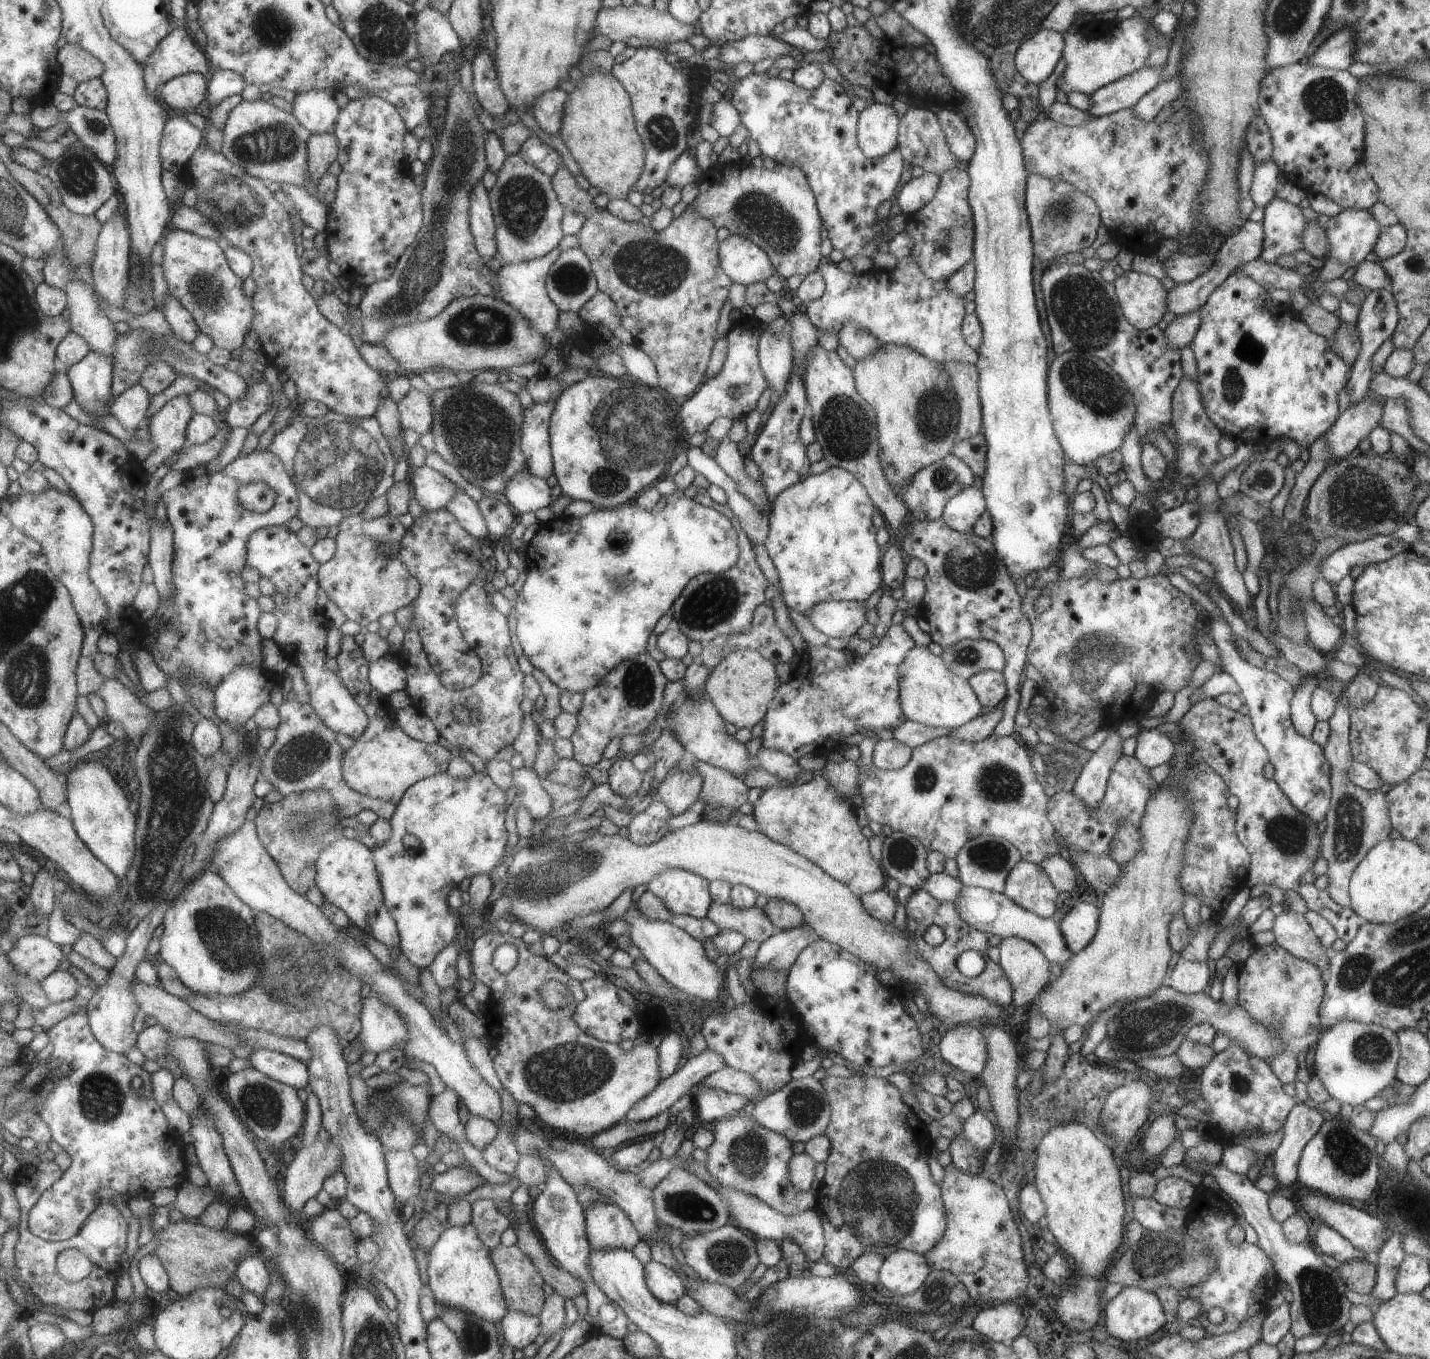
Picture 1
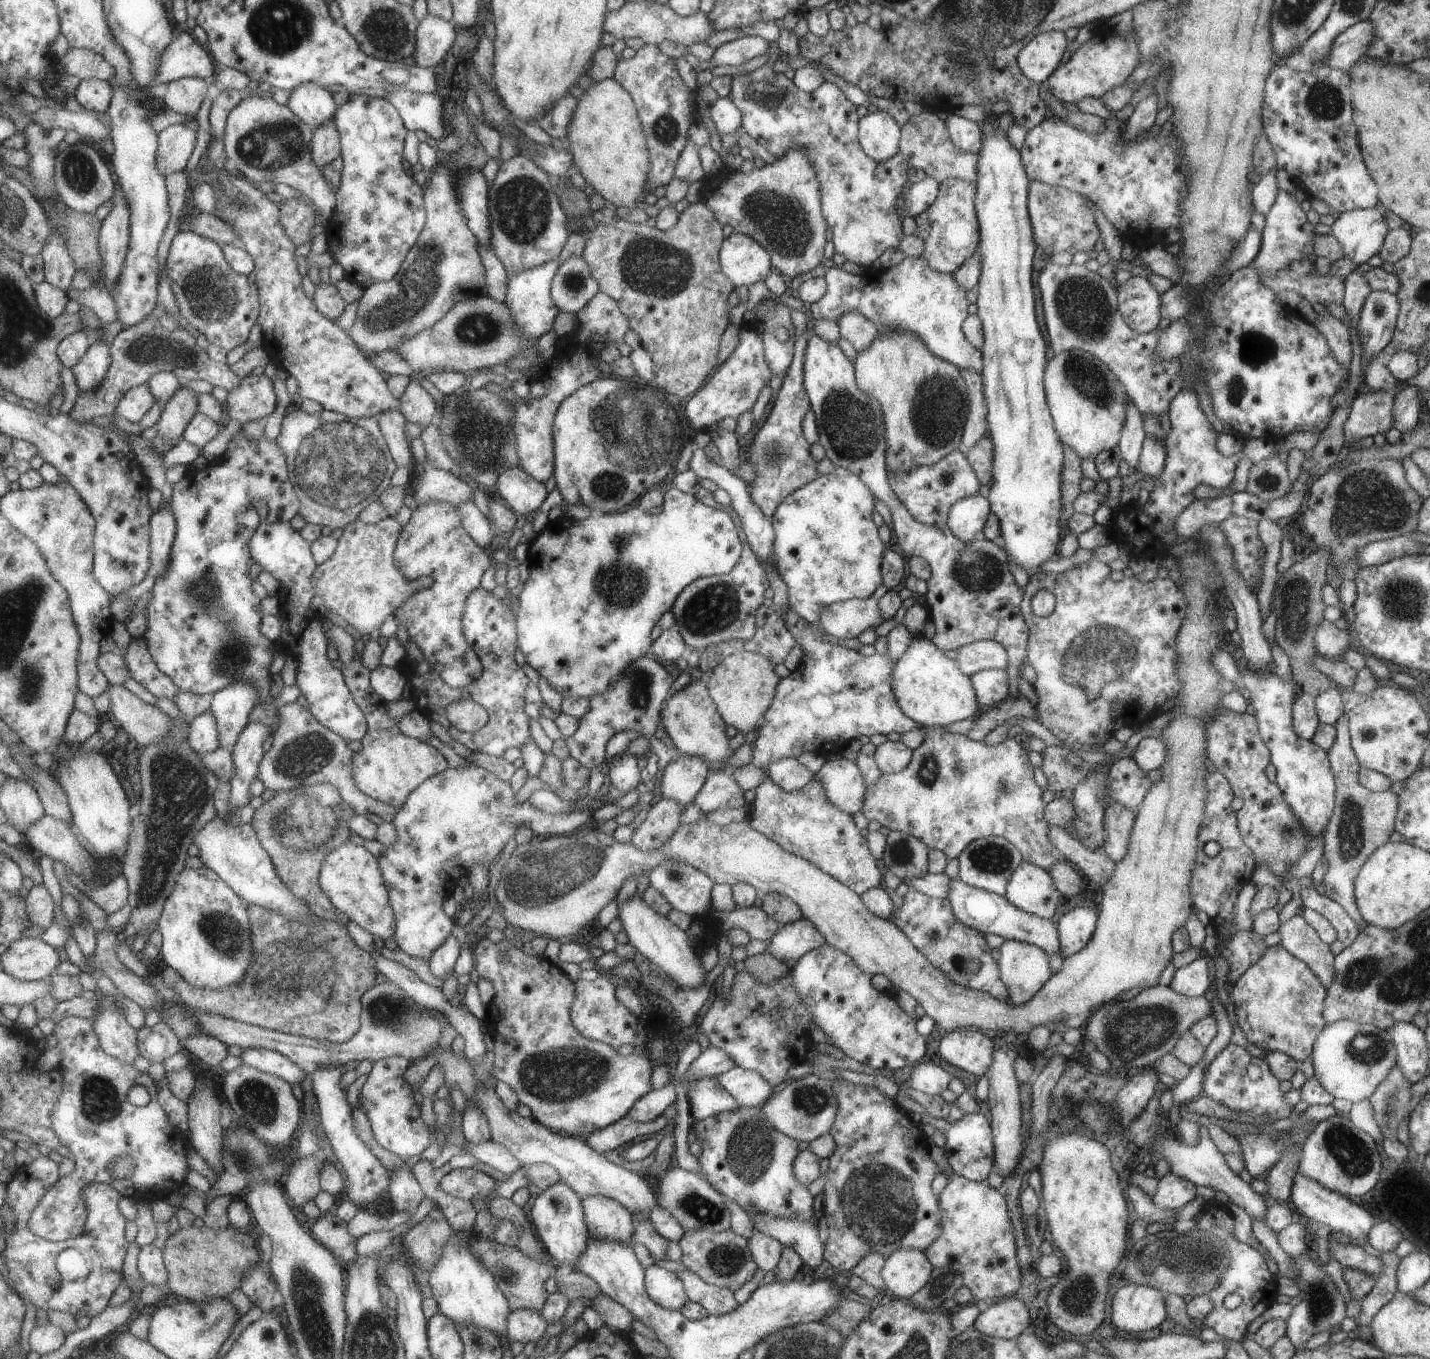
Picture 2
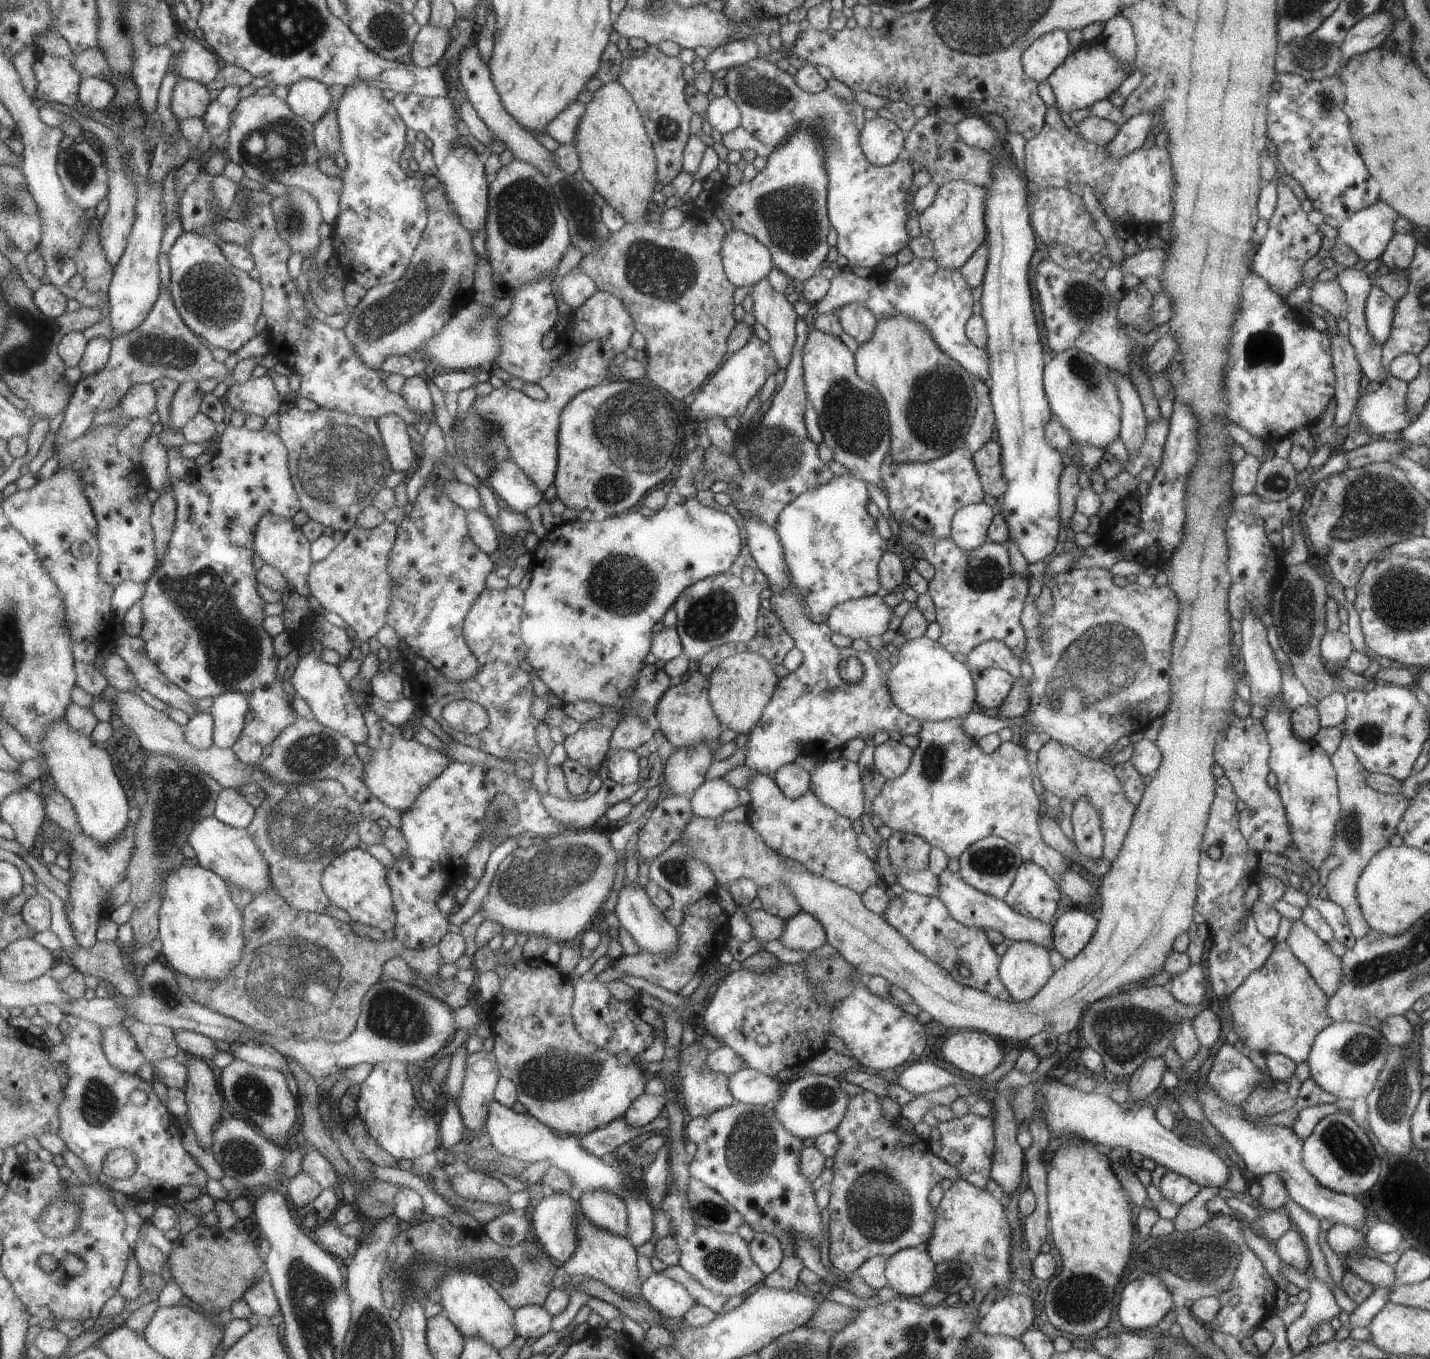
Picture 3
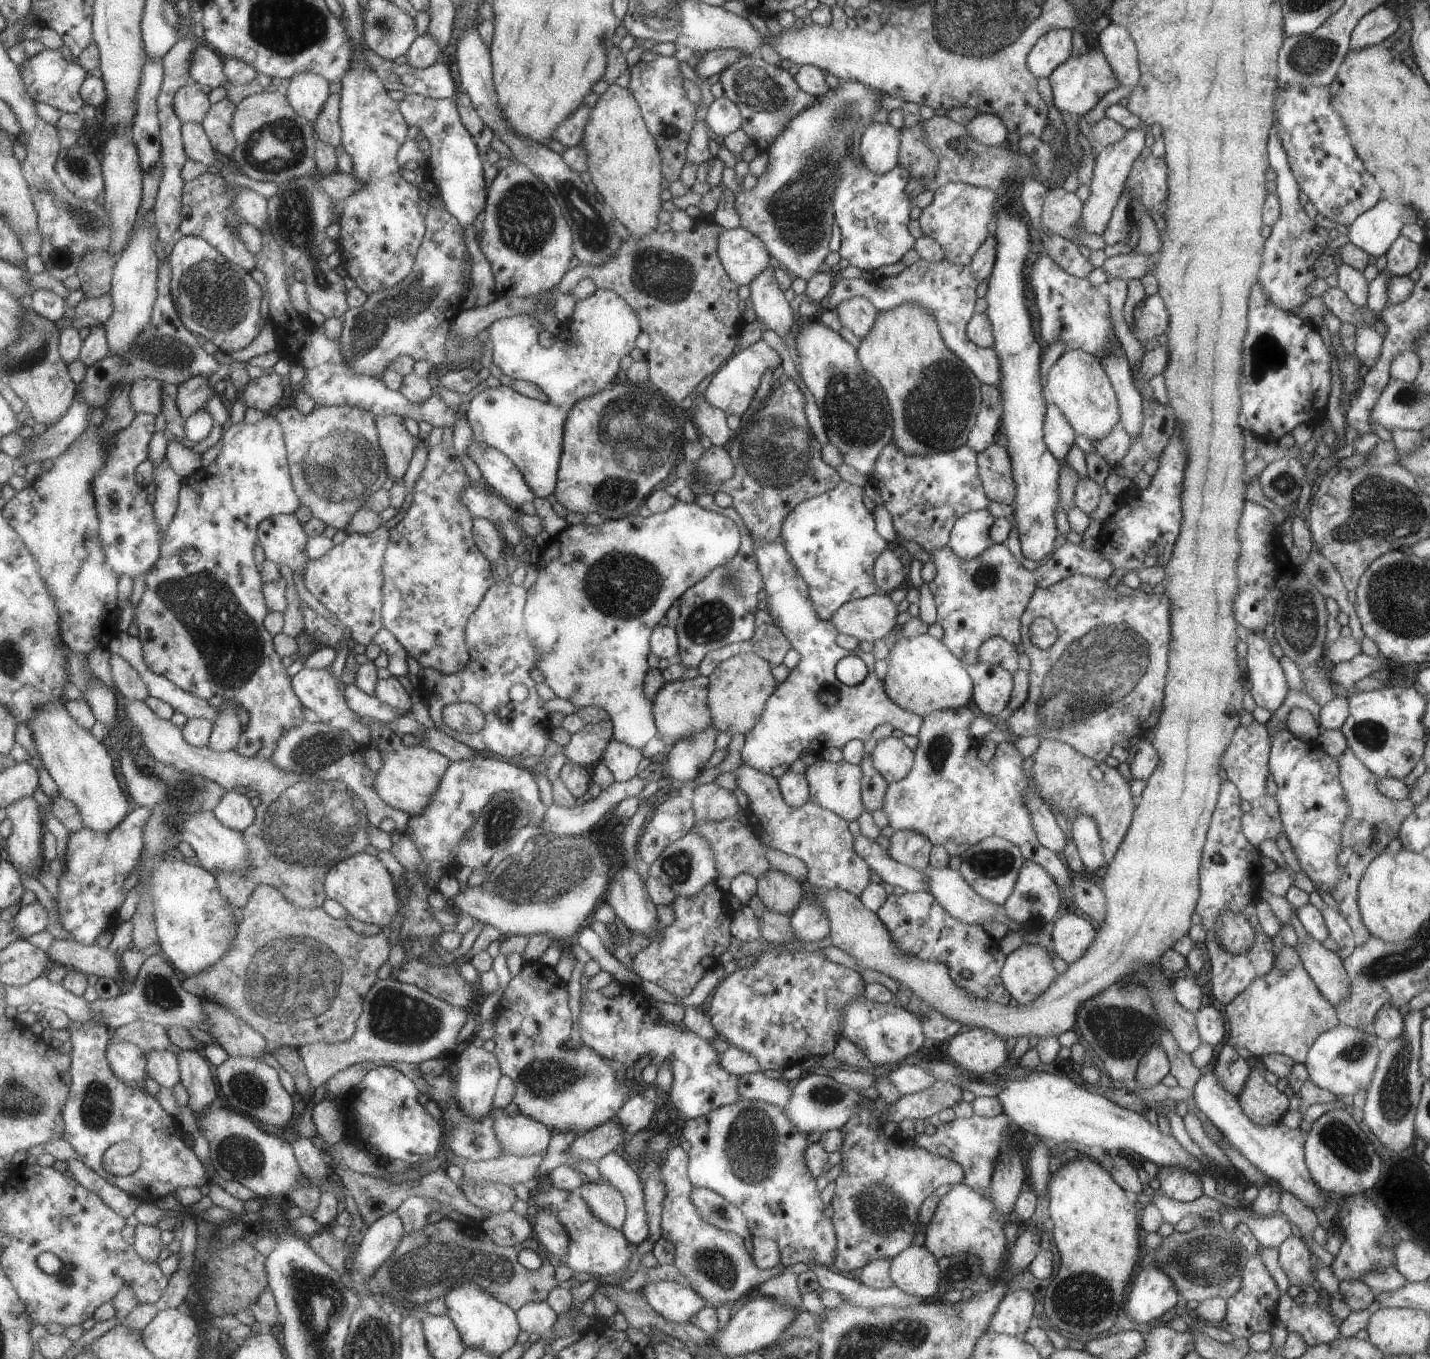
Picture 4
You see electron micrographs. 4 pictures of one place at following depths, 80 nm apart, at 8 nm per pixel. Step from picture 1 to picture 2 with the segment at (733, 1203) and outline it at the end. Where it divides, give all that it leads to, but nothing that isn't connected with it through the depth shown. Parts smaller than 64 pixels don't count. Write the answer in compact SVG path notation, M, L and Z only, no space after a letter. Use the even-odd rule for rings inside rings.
M747 1213L753 1230L772 1236L783 1247L793 1249L804 1262L804 1267L816 1273L825 1266L822 1252L824 1246L819 1240L817 1222L800 1221L793 1218L770 1217L765 1213Z

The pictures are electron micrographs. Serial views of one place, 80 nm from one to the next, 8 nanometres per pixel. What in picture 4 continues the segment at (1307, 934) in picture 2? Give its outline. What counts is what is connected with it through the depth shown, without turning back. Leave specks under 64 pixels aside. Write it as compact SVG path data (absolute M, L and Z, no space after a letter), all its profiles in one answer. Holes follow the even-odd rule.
M1298 939L1295 946L1298 957L1318 993L1335 1007L1350 993L1350 980L1337 953L1325 949L1319 941Z

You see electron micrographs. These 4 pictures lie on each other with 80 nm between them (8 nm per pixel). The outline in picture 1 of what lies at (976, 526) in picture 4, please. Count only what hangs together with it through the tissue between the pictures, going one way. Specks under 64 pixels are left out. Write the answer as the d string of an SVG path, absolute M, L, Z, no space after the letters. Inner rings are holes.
M972 486L964 487L945 503L941 519L951 530L969 533L985 511L983 493Z

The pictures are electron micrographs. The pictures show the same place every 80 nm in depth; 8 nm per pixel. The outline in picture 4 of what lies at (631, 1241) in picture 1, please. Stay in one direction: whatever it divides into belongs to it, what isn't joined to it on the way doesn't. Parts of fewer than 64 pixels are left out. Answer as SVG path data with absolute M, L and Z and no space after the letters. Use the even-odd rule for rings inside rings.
M597 1179L583 1182L579 1196L594 1217L614 1229L620 1229L626 1217L626 1206L621 1193L609 1181Z

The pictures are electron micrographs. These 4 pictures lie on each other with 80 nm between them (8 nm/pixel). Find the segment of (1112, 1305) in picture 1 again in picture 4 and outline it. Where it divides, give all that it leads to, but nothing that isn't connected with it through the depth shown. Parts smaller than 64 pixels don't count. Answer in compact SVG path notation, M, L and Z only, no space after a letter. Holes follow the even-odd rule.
M1149 1264L1133 1280L1123 1313L1132 1325L1149 1323L1173 1308L1178 1299L1175 1285L1165 1271L1157 1265Z

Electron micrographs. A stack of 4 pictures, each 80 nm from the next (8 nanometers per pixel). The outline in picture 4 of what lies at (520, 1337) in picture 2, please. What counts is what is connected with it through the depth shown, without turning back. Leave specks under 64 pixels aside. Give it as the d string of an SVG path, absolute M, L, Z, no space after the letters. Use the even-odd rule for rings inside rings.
M545 1301L528 1302L515 1311L516 1319L520 1330L531 1334L534 1332L541 1337L541 1334L550 1332L550 1328L557 1318L556 1312Z

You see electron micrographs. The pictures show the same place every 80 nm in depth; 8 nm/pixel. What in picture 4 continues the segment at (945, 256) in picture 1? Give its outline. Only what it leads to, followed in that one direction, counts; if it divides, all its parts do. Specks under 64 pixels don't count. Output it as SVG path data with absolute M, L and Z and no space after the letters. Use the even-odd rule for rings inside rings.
M947 183L933 191L932 201L918 217L923 235L932 238L945 251L948 263L969 265L975 251L991 232L997 194L991 189L967 183Z

